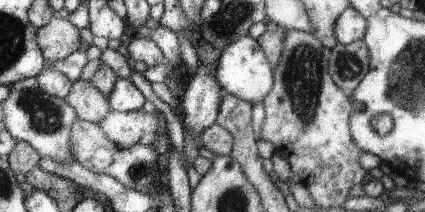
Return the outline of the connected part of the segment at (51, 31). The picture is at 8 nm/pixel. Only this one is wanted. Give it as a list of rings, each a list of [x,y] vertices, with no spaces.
[[[52,18],[37,33],[37,41],[47,62],[63,60],[79,49],[80,31],[67,18]]]

